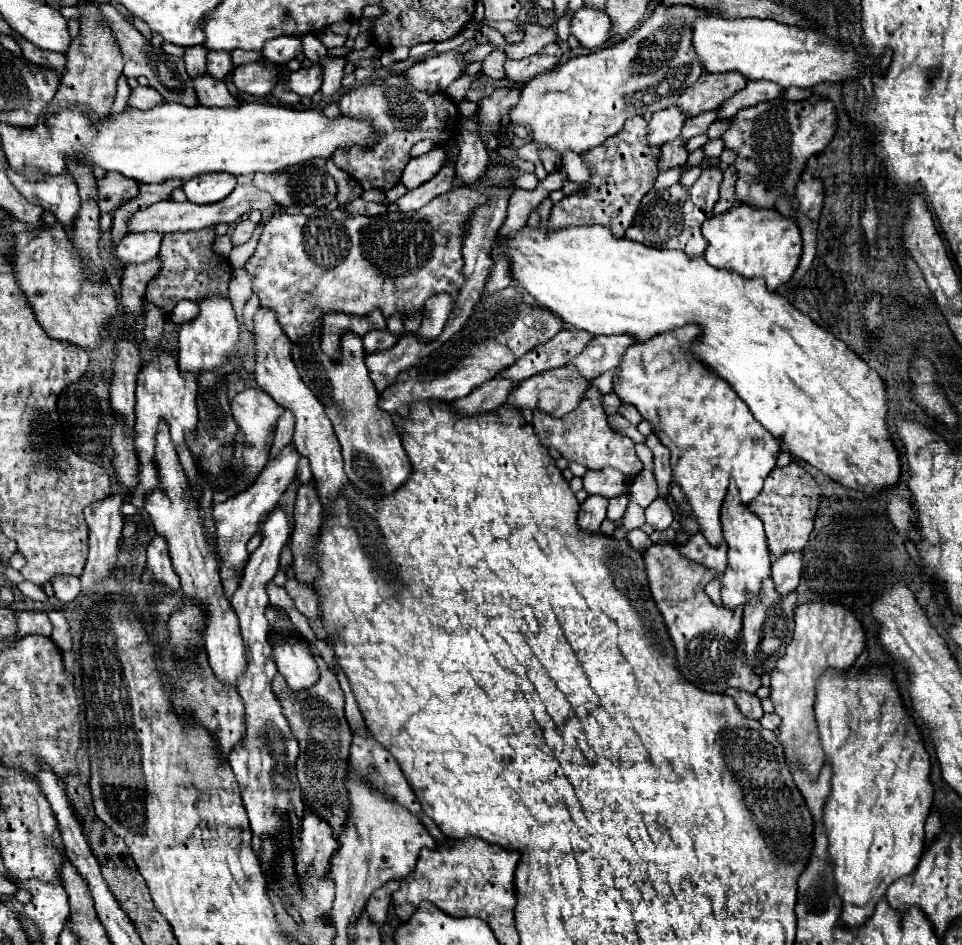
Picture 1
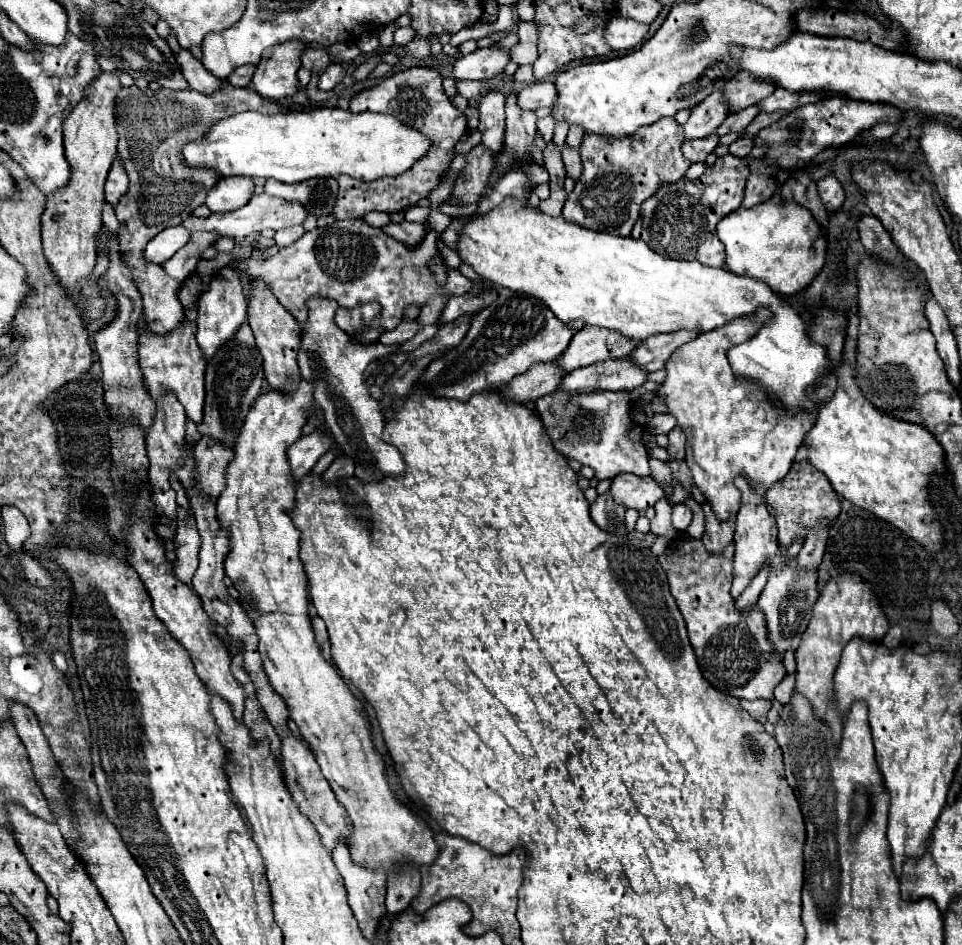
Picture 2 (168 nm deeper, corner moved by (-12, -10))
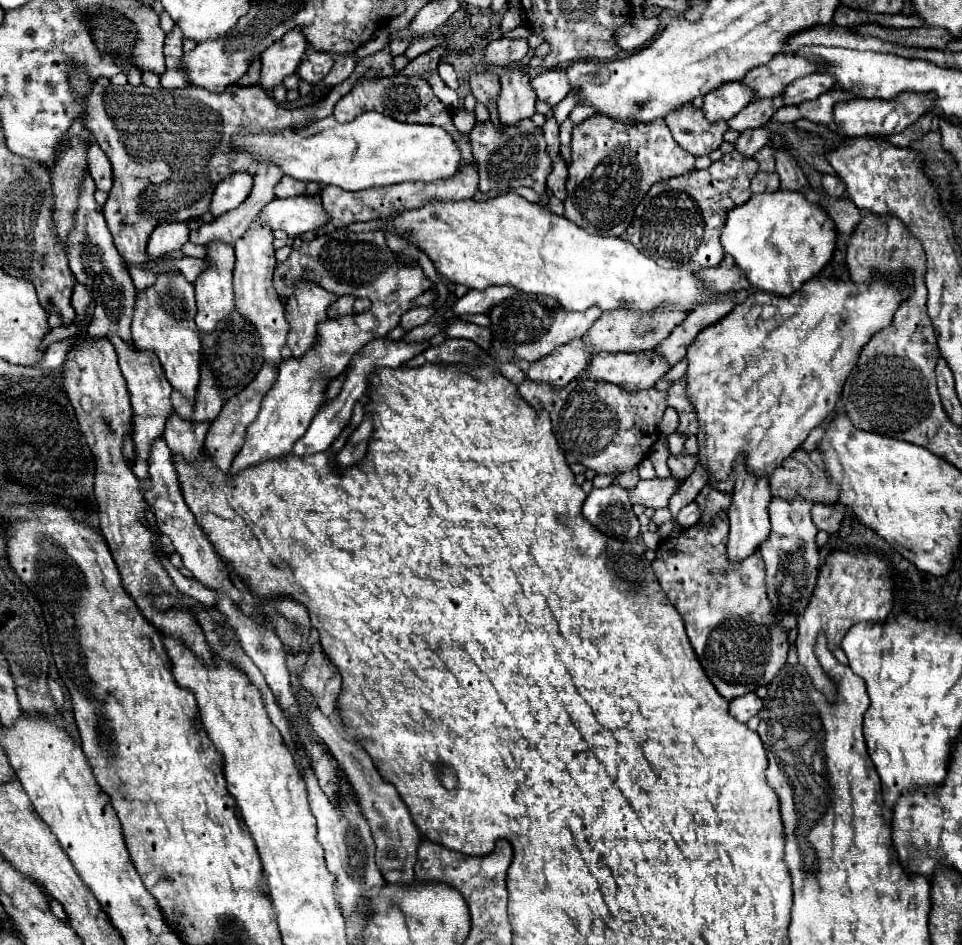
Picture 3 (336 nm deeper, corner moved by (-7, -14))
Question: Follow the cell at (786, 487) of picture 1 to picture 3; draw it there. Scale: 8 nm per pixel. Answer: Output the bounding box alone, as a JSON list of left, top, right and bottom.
[770,448,840,504]

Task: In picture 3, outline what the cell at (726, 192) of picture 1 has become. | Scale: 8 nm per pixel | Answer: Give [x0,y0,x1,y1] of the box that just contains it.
[752,172,780,194]

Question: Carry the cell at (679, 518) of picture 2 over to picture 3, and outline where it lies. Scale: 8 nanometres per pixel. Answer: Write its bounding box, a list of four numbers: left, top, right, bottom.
[678,502,700,526]

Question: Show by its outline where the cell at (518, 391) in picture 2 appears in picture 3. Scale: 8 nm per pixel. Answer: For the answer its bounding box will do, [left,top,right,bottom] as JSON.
[528,338,592,388]

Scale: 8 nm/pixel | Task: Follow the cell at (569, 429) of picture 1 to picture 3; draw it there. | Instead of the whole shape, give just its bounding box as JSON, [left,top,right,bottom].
[518,374,668,474]

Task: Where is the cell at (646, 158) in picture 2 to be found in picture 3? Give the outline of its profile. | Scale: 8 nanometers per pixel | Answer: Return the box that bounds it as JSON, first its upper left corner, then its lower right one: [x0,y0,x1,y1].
[564,114,696,236]

